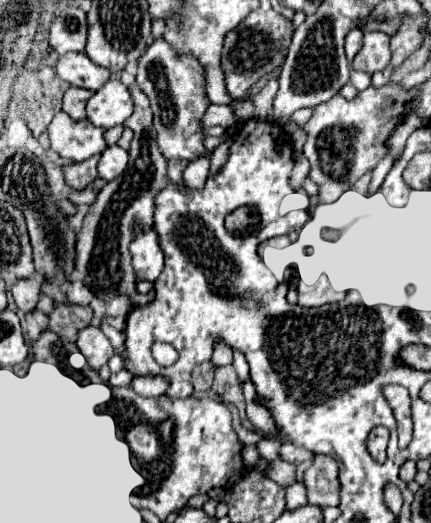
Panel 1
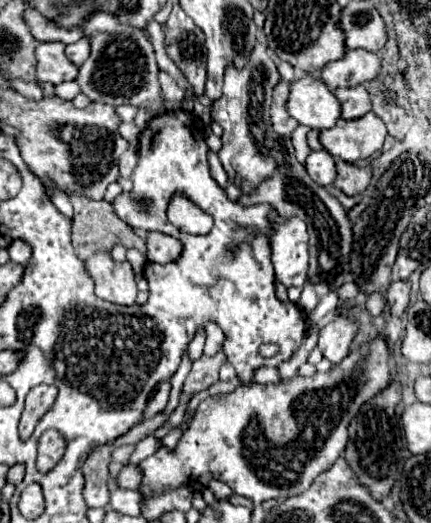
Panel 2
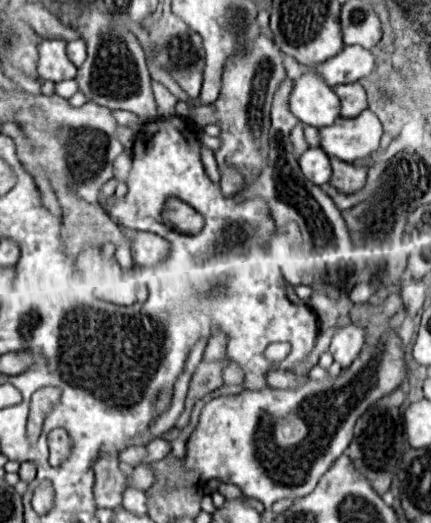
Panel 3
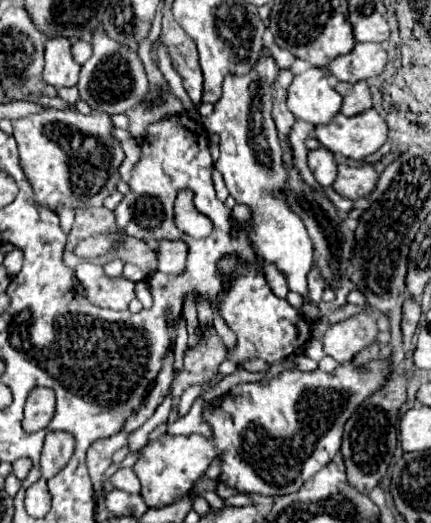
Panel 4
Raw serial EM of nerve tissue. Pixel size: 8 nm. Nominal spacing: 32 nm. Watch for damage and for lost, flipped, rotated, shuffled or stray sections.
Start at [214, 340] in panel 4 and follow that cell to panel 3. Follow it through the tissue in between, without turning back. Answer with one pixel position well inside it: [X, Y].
[209, 379]

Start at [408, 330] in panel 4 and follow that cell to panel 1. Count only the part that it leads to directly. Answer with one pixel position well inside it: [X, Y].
[25, 292]

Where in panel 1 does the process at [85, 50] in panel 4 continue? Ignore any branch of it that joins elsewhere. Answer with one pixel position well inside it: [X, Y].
[353, 42]

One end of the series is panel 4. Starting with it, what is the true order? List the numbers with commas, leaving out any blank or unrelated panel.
4, 2, 3, 1

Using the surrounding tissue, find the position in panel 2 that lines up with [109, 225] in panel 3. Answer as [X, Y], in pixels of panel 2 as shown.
[119, 224]

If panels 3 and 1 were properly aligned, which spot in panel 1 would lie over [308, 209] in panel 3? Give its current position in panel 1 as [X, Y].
[120, 202]

